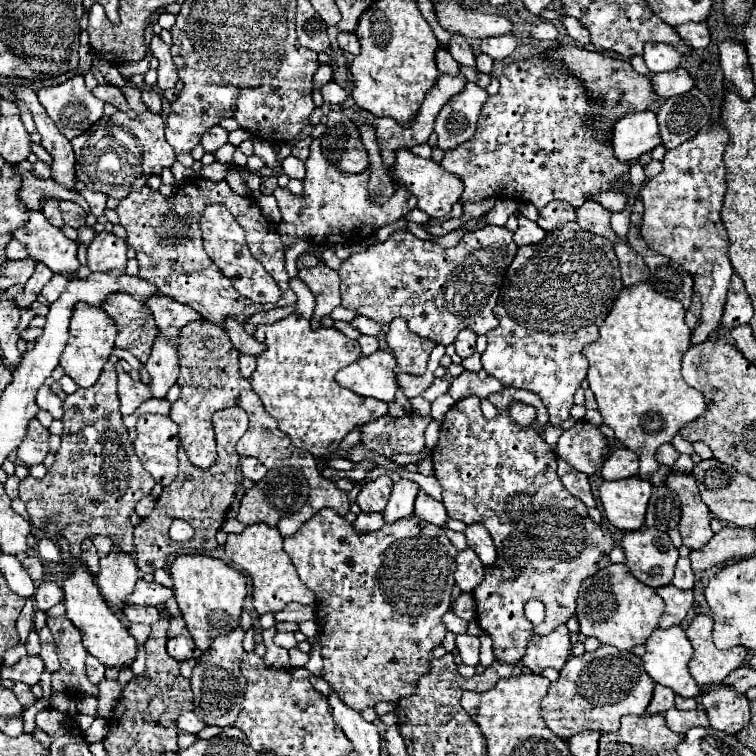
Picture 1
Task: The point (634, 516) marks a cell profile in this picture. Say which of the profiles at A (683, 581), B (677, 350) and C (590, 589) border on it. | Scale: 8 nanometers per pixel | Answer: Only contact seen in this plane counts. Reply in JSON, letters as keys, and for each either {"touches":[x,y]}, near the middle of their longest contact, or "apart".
{"A":"apart","B":{"touches":[643,478]},"C":"apart"}

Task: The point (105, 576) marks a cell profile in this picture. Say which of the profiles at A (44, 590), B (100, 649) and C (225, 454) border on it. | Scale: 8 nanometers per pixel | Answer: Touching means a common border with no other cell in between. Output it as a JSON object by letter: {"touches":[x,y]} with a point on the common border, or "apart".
{"A":"apart","B":{"touches":[103,597]},"C":{"touches":[136,565]}}

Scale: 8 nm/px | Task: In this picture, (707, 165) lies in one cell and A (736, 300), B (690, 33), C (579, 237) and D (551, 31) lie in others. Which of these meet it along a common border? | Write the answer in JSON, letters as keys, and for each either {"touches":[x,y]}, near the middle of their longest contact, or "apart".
{"A":{"touches":[726,298]},"B":"apart","C":"apart","D":"apart"}

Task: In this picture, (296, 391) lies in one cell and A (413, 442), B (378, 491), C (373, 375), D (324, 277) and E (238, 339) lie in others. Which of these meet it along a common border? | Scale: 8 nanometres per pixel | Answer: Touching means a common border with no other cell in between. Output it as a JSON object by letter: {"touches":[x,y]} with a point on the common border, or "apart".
{"A":{"touches":[373,420]},"B":"apart","C":{"touches":[352,389]},"D":{"touches":[311,292]},"E":{"touches":[260,342]}}

